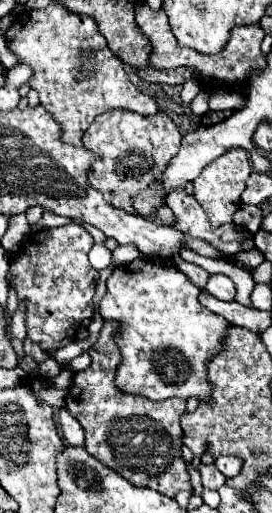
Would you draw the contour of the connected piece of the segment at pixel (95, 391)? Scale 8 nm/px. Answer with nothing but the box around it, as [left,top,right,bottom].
[66,333,192,497]

